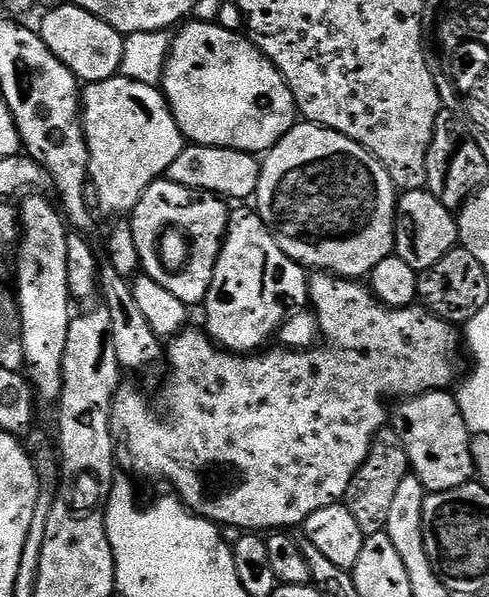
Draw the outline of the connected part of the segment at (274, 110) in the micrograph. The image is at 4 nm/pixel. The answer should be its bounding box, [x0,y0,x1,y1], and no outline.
[162,21,298,153]

